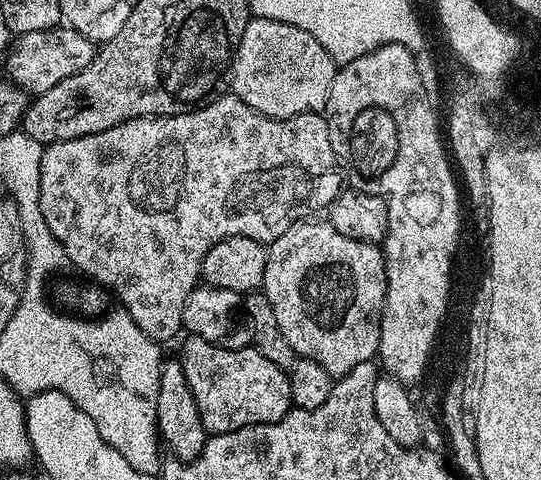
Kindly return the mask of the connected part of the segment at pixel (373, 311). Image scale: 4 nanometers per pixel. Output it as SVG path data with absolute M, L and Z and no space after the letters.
M304 220L293 224L289 228L285 228L285 232L279 234L275 242L270 243L261 293L267 297L269 304L273 304L273 313L277 316L277 324L281 324L281 332L285 336L285 340L289 340L289 344L295 349L296 355L300 358L317 360L317 364L321 364L321 368L325 368L325 372L329 372L332 378L338 380L353 368L357 368L357 364L365 364L378 355L381 316L383 315L385 292L387 291L387 277L385 276L383 252L376 243L362 242L361 240L353 240L349 236L341 236L341 232L337 232L337 228L333 228L330 221L319 221Z

